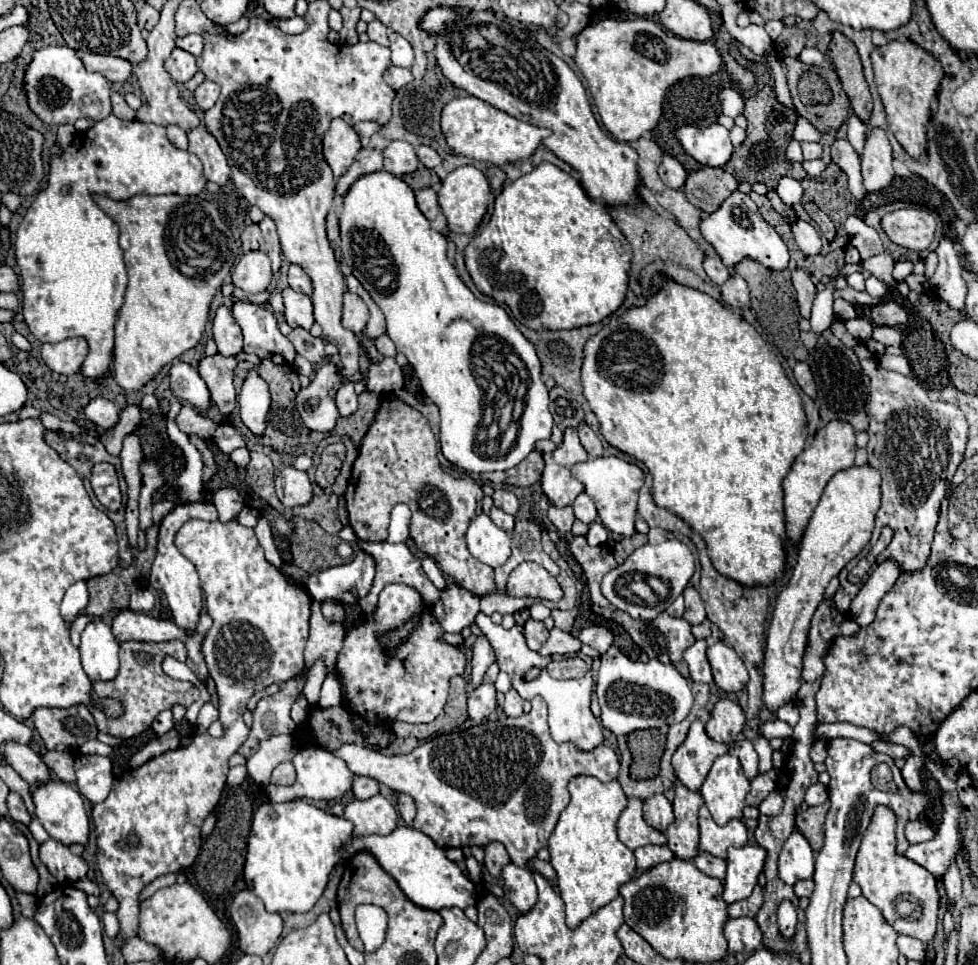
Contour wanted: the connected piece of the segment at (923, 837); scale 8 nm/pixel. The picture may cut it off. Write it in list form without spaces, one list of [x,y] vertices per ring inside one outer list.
[[[907,821],[907,825],[905,825],[905,837],[907,837],[909,843],[929,841],[933,837],[933,829],[927,827],[921,821]]]

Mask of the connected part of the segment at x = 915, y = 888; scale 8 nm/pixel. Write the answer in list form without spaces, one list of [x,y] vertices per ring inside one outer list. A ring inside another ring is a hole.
[[[879,807],[871,819],[871,825],[857,853],[853,881],[859,883],[863,895],[881,909],[881,913],[897,933],[921,939],[923,943],[933,941],[937,931],[937,911],[939,911],[937,879],[921,865],[915,865],[913,861],[907,861],[903,855],[895,853],[895,815],[887,807]],[[901,897],[917,901],[919,909],[915,913],[911,913],[911,909],[907,907],[897,909],[897,901]]]

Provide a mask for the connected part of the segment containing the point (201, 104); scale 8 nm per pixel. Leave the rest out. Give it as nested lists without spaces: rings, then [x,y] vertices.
[[[203,81],[203,83],[195,89],[193,95],[195,95],[197,107],[199,107],[201,111],[207,111],[207,109],[211,109],[211,107],[217,103],[217,99],[219,99],[219,85],[213,83],[213,81]]]

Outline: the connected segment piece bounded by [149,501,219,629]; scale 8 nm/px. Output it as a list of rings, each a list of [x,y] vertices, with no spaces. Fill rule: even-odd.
[[[181,503],[177,507],[173,507],[173,511],[169,511],[161,525],[159,525],[159,537],[157,543],[157,557],[153,561],[153,569],[151,569],[151,575],[149,575],[149,583],[155,587],[155,589],[161,589],[169,601],[169,609],[173,613],[173,621],[183,627],[183,629],[195,629],[197,621],[199,621],[199,613],[203,609],[203,597],[201,597],[201,587],[199,587],[199,577],[197,577],[197,571],[193,567],[191,561],[183,559],[183,555],[175,549],[173,545],[173,537],[179,529],[179,525],[183,525],[185,521],[189,519],[205,519],[205,521],[217,521],[219,519],[219,513],[215,509],[213,503]]]

